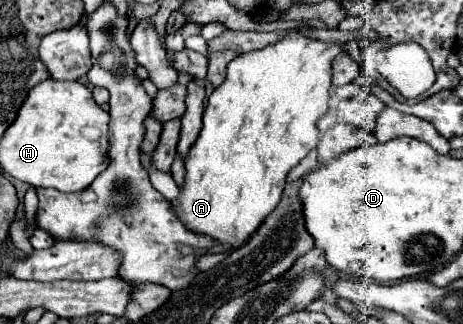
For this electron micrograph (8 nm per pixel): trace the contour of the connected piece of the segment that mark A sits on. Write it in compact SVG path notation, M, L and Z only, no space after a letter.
M306 25L292 29L282 41L272 47L242 53L228 65L226 81L214 89L204 111L202 129L192 149L184 157L184 185L170 207L184 227L198 235L208 235L214 245L200 253L228 253L248 241L262 221L276 209L286 175L296 167L310 149L318 143L316 121L330 107L330 63L338 53L344 53L344 45L322 43L298 33Z

